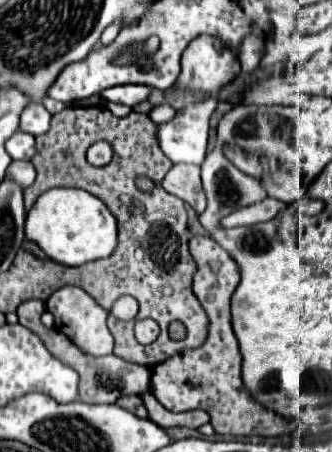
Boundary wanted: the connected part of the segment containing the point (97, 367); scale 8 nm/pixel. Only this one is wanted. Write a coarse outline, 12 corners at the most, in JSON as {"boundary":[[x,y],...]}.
{"boundary":[[45,303],[17,307],[19,323],[79,381],[85,403],[115,403],[123,395],[153,391],[151,371],[115,355],[83,353],[39,317]]}

